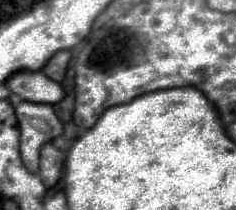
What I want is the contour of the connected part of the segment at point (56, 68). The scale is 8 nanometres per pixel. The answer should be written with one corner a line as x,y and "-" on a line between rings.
61,50
61,52
57,52
57,54
45,64
45,68
43,68
41,72
43,72
45,76
49,76
51,80
61,82
63,76
65,76
65,70
67,70
67,62
69,62
69,58
71,58
71,54
69,54
67,50

